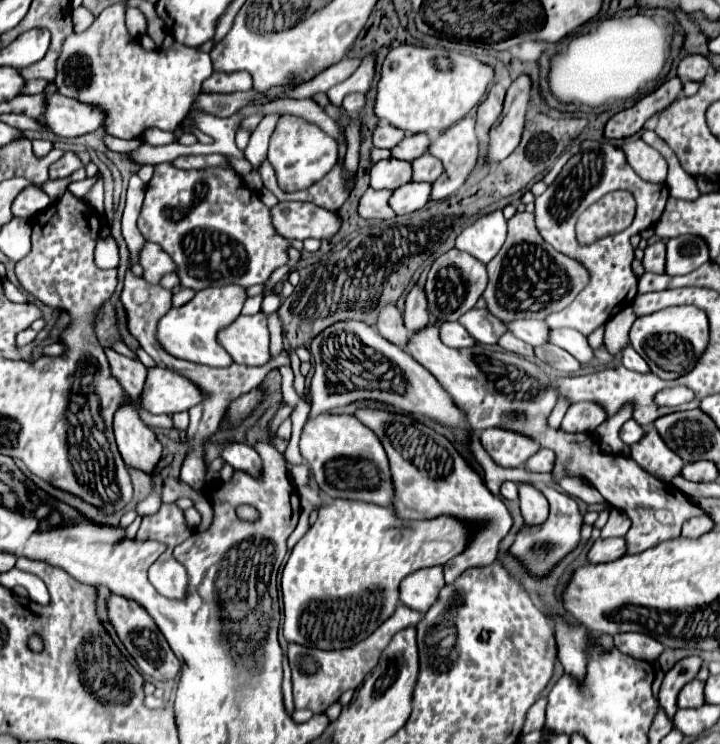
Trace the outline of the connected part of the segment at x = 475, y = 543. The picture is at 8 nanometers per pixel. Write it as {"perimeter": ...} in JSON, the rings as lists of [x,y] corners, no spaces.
{"perimeter":[[[358,409],[358,421],[362,421],[368,429],[372,429],[382,441],[392,469],[394,479],[394,511],[404,519],[432,519],[438,515],[454,515],[466,519],[468,523],[482,525],[480,531],[472,537],[468,551],[450,559],[444,565],[444,579],[452,585],[464,571],[472,567],[488,567],[496,561],[500,541],[508,535],[512,527],[512,517],[506,505],[494,497],[484,479],[476,469],[456,451],[456,447],[432,427],[418,423],[412,415],[392,413],[388,409]]]}

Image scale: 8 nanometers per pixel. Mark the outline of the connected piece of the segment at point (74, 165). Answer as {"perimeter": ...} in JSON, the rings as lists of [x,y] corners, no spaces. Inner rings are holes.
{"perimeter":[[[66,151],[52,167],[50,167],[50,179],[64,179],[70,177],[76,169],[82,167],[80,157],[74,151]]]}

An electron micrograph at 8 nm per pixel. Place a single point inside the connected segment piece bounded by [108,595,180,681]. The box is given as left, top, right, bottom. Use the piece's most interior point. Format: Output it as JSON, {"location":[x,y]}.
{"location":[135,629]}

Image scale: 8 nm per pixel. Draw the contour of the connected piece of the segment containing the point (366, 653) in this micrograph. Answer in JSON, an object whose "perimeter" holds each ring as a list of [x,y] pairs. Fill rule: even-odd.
{"perimeter":[[[398,605],[396,613],[380,625],[370,637],[356,643],[354,647],[340,649],[340,651],[322,651],[322,649],[308,649],[298,643],[288,645],[288,659],[292,669],[292,689],[294,689],[294,705],[296,709],[310,709],[312,713],[324,713],[332,703],[340,699],[340,695],[348,689],[356,689],[364,675],[378,663],[382,649],[390,643],[396,631],[416,625],[424,619],[422,611],[412,611],[404,605]]]}

